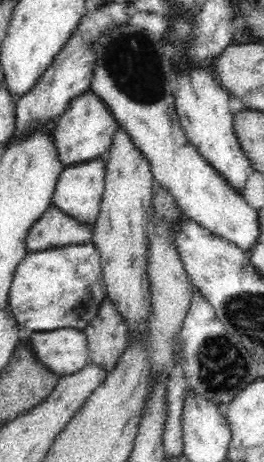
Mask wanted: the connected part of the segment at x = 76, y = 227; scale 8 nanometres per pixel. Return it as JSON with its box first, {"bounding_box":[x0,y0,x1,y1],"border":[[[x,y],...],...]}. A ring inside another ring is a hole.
{"bounding_box":[26,206,93,253],"border":[[[51,206],[30,225],[26,236],[29,253],[41,249],[55,249],[63,245],[88,244],[93,237],[93,228],[78,223],[73,217]]]}

